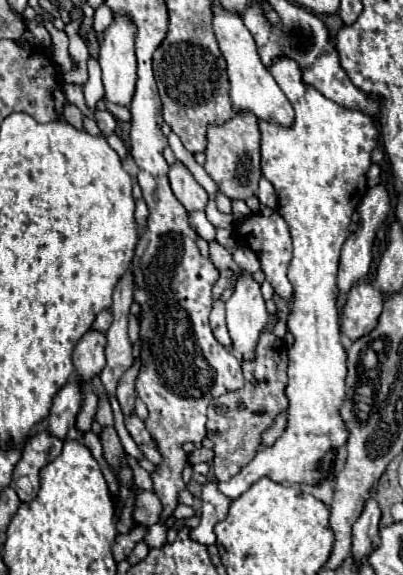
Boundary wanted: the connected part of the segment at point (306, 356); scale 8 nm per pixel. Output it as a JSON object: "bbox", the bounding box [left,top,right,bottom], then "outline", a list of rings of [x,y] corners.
{"bbox":[218,59,378,499],"outline":[[[278,59],[270,73],[274,75],[280,89],[286,93],[288,101],[296,109],[296,123],[292,127],[276,127],[272,123],[260,123],[260,143],[262,143],[262,173],[274,185],[278,195],[278,209],[290,227],[294,257],[290,261],[288,279],[294,285],[294,297],[290,299],[288,331],[294,335],[294,345],[288,349],[288,413],[290,421],[284,435],[272,445],[262,447],[256,457],[230,481],[218,481],[218,489],[228,499],[238,499],[252,483],[268,477],[284,485],[318,485],[324,473],[318,469],[318,461],[324,453],[334,447],[340,449],[348,431],[340,419],[340,403],[344,403],[344,379],[346,379],[346,351],[340,341],[338,309],[336,309],[336,271],[340,249],[348,239],[348,225],[352,213],[366,195],[366,171],[370,169],[370,153],[378,145],[378,129],[372,119],[360,111],[340,107],[338,103],[320,95],[314,87],[308,87],[300,79],[300,67],[296,61]]]}

